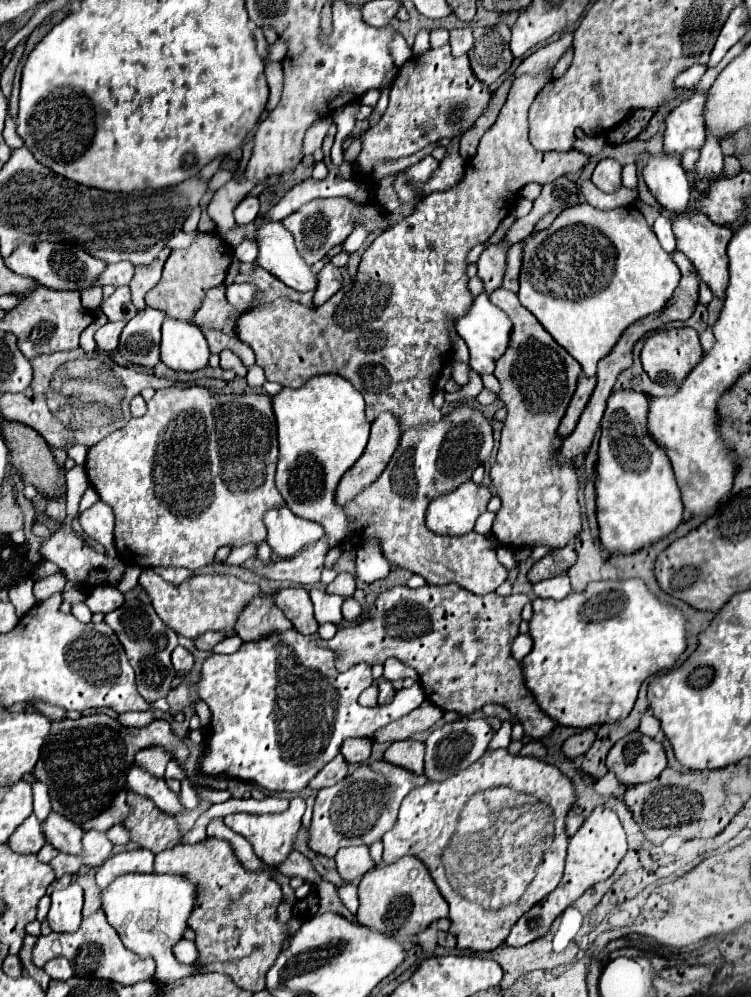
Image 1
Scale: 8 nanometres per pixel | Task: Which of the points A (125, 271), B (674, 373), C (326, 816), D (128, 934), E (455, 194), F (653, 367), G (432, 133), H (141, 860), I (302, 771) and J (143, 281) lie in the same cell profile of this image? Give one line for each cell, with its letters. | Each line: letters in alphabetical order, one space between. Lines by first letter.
A
B F
C
D
E
G
H
I
J

